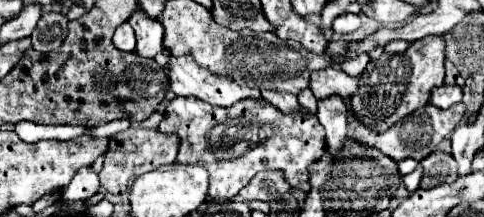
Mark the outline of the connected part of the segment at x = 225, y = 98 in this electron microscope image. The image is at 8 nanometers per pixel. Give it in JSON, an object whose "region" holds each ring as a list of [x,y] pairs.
{"region":[[[169,57],[169,89],[175,95],[193,95],[217,107],[229,107],[245,97],[261,97],[259,89],[237,85],[231,77],[219,77],[201,69],[193,57]]]}

